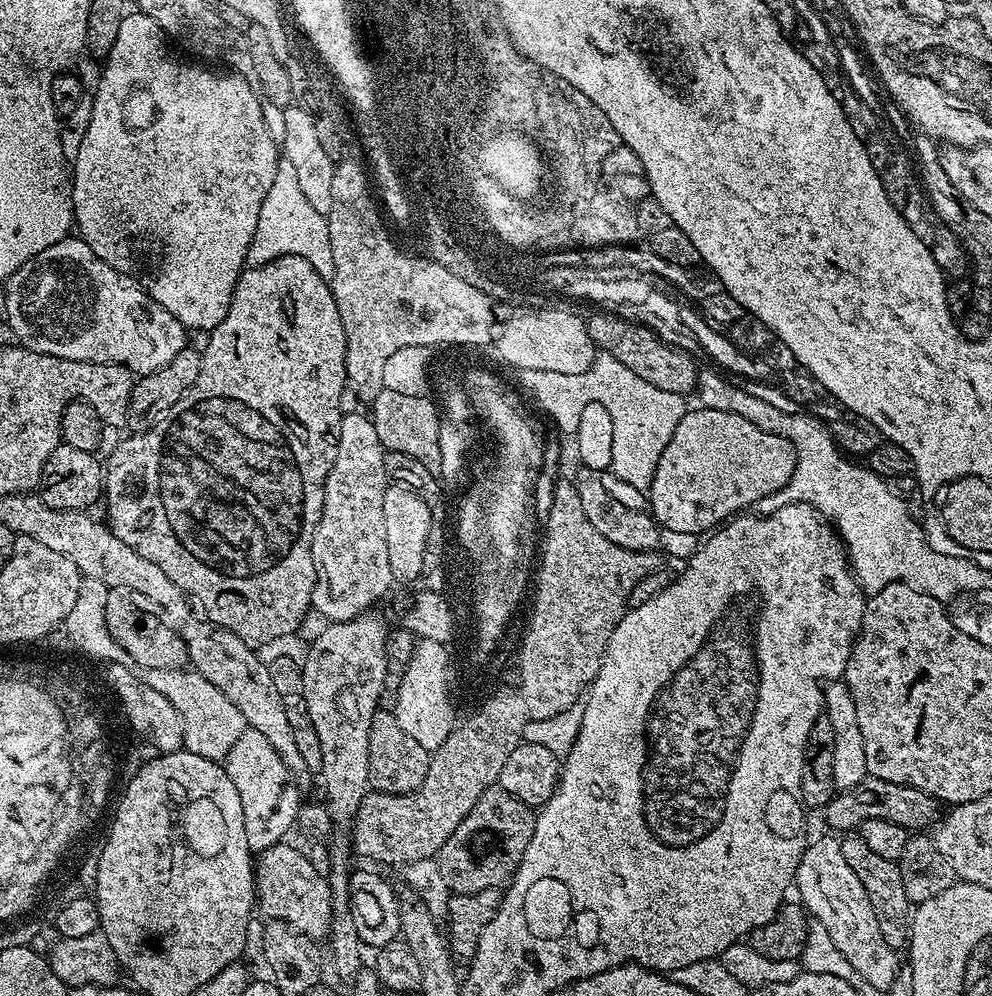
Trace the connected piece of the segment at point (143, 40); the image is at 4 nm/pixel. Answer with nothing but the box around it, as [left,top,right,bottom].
[70,10,278,330]

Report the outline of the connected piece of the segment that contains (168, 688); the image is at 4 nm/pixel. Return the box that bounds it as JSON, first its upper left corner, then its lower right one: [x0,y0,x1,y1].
[158,670,246,762]

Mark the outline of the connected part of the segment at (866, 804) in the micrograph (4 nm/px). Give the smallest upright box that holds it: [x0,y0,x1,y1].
[824,776,940,833]

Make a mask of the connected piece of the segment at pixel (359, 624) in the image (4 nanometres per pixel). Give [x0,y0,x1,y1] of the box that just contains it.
[301,614,389,829]

